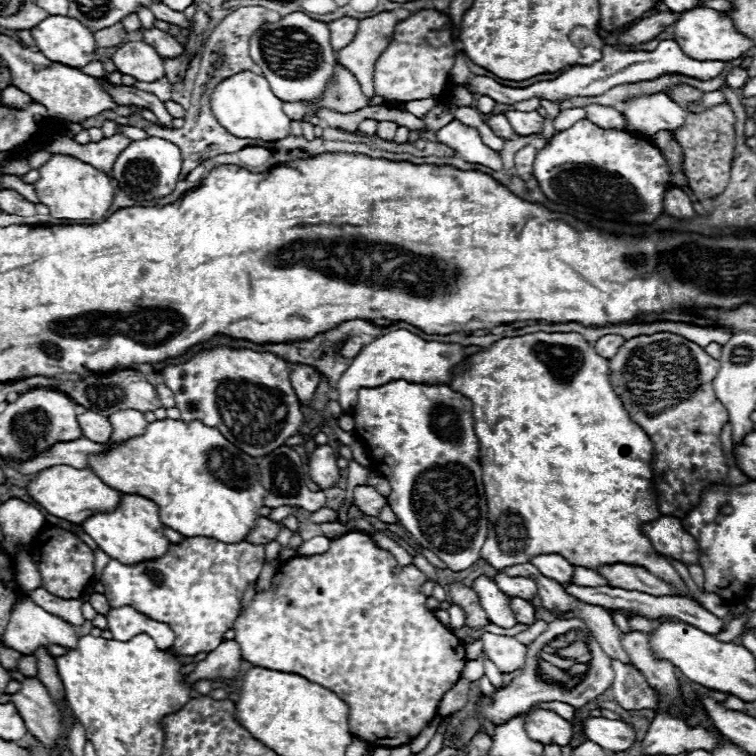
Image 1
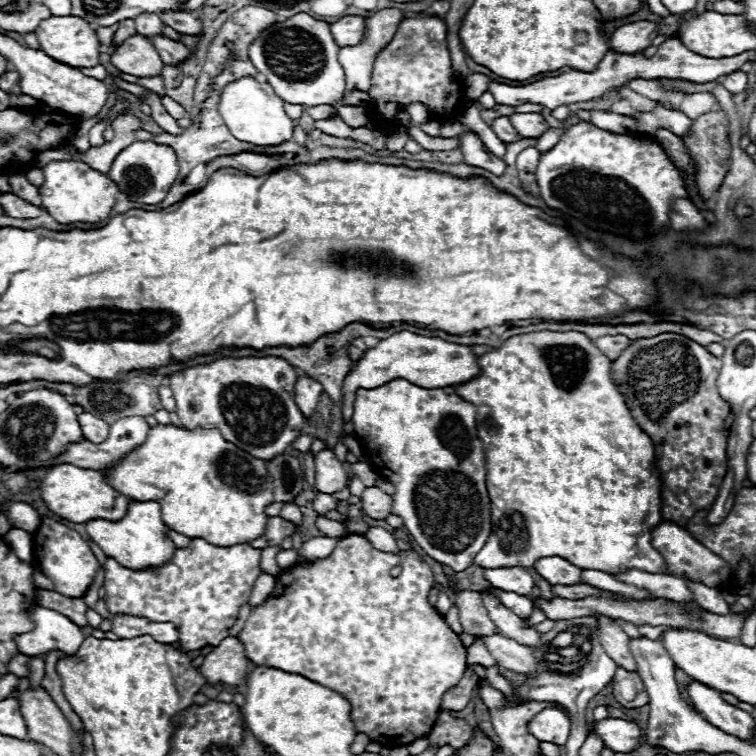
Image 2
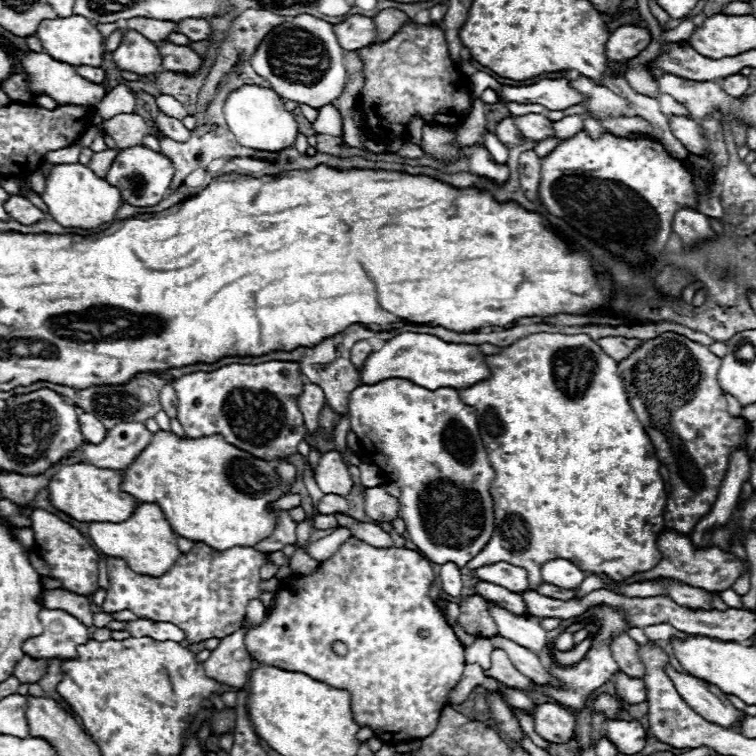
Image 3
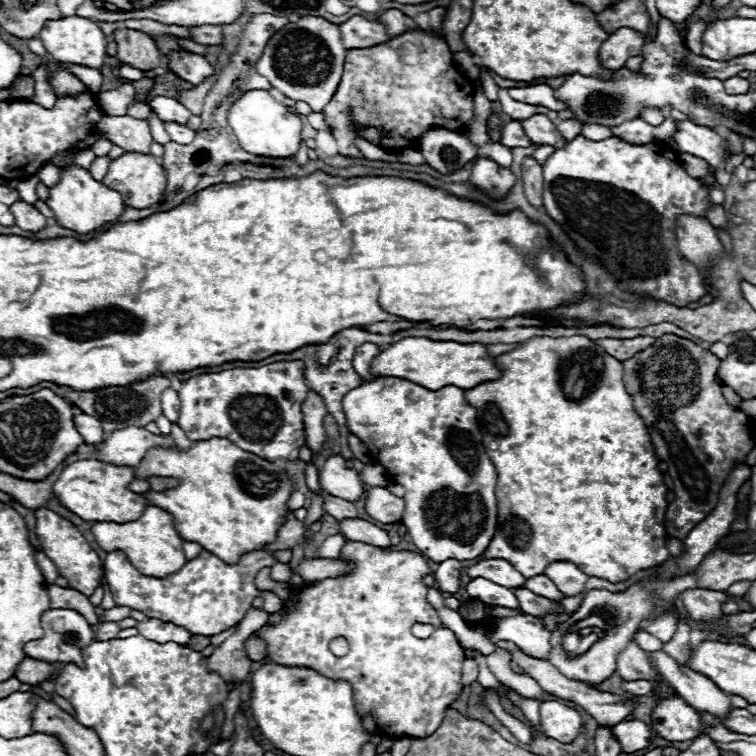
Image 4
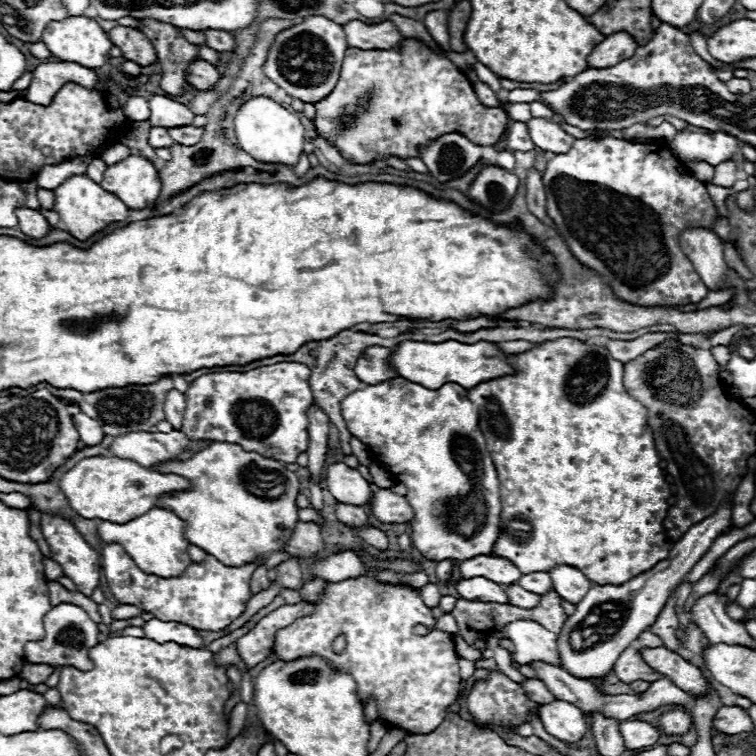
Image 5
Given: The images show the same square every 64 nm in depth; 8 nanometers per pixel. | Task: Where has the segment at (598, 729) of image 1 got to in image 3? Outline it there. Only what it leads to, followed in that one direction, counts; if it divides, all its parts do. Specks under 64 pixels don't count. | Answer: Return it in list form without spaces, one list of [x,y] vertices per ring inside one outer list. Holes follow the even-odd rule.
[[[606,720],[604,734],[616,744],[622,754],[636,754],[646,746],[646,730],[636,720]]]

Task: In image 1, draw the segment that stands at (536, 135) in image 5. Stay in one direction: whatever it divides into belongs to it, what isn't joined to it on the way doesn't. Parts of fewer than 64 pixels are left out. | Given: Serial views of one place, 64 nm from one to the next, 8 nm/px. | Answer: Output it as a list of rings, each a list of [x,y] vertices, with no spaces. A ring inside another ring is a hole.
[[[534,110],[534,112],[506,112],[508,122],[512,124],[514,132],[520,136],[530,136],[530,134],[540,134],[544,128],[544,118]]]

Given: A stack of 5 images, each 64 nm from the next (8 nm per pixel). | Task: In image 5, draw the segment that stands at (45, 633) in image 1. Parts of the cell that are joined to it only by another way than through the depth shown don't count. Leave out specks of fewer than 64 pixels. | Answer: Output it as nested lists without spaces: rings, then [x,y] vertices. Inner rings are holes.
[[[62,602],[54,606],[44,616],[44,630],[46,636],[40,642],[28,642],[24,646],[24,658],[30,664],[48,664],[48,666],[64,666],[72,664],[74,668],[92,668],[92,660],[88,660],[88,648],[100,642],[100,628],[98,624],[76,604]]]

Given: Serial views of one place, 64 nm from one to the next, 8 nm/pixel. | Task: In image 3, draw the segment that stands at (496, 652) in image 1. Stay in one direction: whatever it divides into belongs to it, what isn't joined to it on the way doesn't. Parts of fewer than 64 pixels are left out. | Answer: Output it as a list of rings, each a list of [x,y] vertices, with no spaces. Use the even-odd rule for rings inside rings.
[[[492,636],[492,646],[494,648],[502,648],[508,652],[508,658],[510,662],[514,664],[516,670],[520,670],[526,678],[530,678],[532,682],[536,684],[552,684],[552,688],[560,688],[560,680],[556,680],[538,660],[538,656],[522,646],[518,646],[516,642],[512,640],[506,640],[506,638],[500,638],[500,636]]]

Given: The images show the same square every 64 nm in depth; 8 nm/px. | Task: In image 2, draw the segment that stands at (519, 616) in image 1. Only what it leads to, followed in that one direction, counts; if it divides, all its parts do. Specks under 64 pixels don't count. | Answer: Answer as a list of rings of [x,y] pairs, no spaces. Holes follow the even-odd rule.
[[[490,586],[492,592],[496,592],[496,596],[500,596],[500,602],[510,608],[512,612],[516,612],[520,618],[528,620],[530,614],[532,614],[532,602],[526,598],[526,596],[520,596],[520,594],[514,594],[514,592],[504,592],[500,588],[494,588]]]

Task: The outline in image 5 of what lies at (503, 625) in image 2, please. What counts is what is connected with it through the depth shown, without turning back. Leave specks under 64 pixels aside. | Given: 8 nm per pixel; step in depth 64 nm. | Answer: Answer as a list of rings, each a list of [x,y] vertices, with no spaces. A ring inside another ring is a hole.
[[[518,620],[506,626],[506,638],[512,640],[516,660],[520,664],[546,662],[560,666],[560,654],[556,648],[556,634],[548,632],[534,620]]]

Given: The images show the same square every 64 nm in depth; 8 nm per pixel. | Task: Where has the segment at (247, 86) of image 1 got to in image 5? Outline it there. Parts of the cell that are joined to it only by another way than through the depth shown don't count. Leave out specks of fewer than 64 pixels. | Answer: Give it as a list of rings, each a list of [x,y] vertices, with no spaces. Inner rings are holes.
[[[266,96],[250,98],[246,104],[240,106],[240,110],[234,118],[234,130],[236,130],[238,144],[254,160],[268,162],[268,164],[284,164],[288,168],[294,168],[298,164],[298,158],[300,158],[300,154],[304,150],[304,142],[306,142],[304,126],[298,120],[298,116],[288,112],[282,104],[278,104]]]

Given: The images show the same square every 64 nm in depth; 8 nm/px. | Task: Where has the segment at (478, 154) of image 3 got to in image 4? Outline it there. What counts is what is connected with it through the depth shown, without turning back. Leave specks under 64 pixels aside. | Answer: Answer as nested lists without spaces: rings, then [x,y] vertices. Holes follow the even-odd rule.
[[[480,156],[474,160],[470,186],[482,190],[490,200],[502,200],[514,184],[516,176],[508,168],[502,168],[496,162]]]

